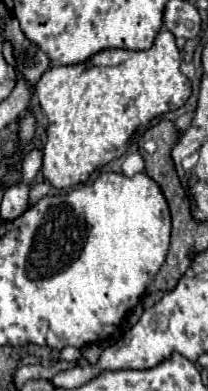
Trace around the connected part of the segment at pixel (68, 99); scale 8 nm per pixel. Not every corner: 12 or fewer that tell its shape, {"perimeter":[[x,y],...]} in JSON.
{"perimeter":[[161,29],[47,69],[43,177],[83,183],[191,83]]}

